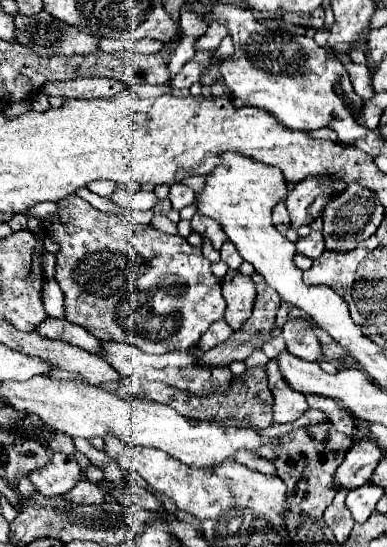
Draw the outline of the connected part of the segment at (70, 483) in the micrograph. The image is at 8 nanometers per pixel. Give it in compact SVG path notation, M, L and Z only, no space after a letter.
M55 453L53 461L45 469L33 471L29 479L35 483L41 495L55 497L55 495L65 495L67 491L71 491L75 483L79 481L79 473L81 469L73 455Z

